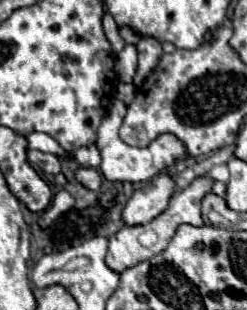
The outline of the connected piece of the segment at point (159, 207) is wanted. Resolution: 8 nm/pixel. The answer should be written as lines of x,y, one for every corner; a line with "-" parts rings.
159,173
147,185
137,189
123,209
123,221
127,225
143,225
163,213
175,193
175,181
167,173

